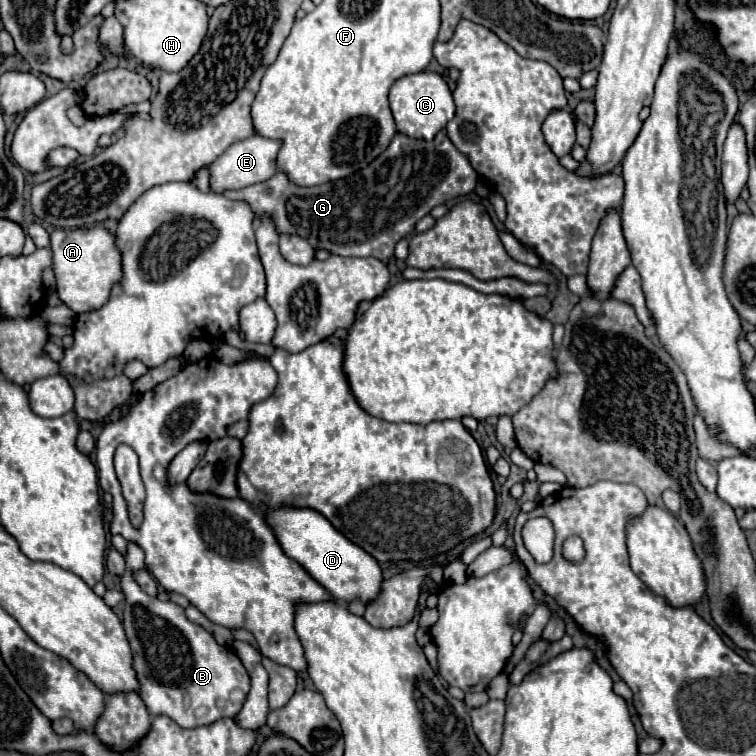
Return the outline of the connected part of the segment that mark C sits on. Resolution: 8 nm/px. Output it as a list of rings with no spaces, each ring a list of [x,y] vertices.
[[[418,72],[410,76],[398,78],[392,88],[390,88],[390,110],[396,120],[398,132],[412,136],[412,138],[422,138],[422,140],[432,140],[436,132],[440,132],[456,112],[452,92],[444,78],[436,72]]]

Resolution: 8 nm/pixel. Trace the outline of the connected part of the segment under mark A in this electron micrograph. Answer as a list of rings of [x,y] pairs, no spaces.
[[[102,226],[76,228],[76,230],[54,230],[50,234],[52,246],[52,272],[56,276],[56,292],[62,304],[76,314],[96,310],[106,304],[112,284],[122,276],[120,254],[114,246],[114,234]]]

